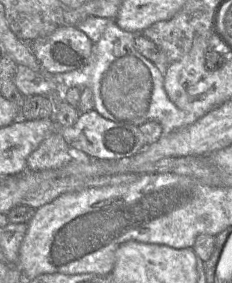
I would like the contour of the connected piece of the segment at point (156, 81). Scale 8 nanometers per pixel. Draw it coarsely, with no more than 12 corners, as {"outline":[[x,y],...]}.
{"outline":[[110,20],[87,64],[56,74],[90,88],[102,117],[163,135],[195,123],[163,69]]}

